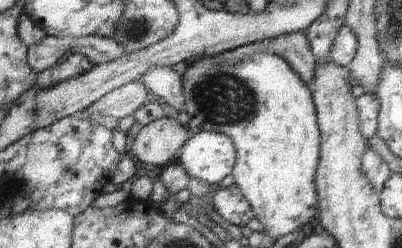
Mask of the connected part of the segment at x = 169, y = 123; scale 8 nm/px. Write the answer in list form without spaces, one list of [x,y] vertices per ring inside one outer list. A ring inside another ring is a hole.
[[[166,116],[142,127],[131,147],[131,156],[151,170],[163,169],[170,156],[192,136],[184,125]]]

